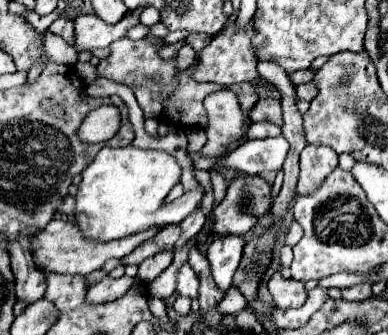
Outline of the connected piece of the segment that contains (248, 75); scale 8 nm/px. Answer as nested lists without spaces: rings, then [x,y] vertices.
[[[250,18],[248,24],[242,28],[236,28],[236,22],[230,22],[222,32],[212,36],[212,40],[204,46],[204,50],[198,54],[192,78],[198,82],[216,82],[220,86],[232,86],[232,84],[242,84],[242,82],[256,82],[256,84],[266,84],[258,70],[256,70],[256,50],[252,48],[252,36],[254,32],[254,18]]]

